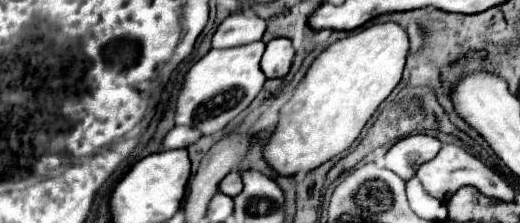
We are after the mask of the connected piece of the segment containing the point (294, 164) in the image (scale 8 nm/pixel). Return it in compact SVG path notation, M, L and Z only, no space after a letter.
M397 23L367 25L323 49L309 65L293 97L281 107L279 123L263 145L263 159L283 177L301 181L309 171L349 149L365 123L401 81L409 39Z

